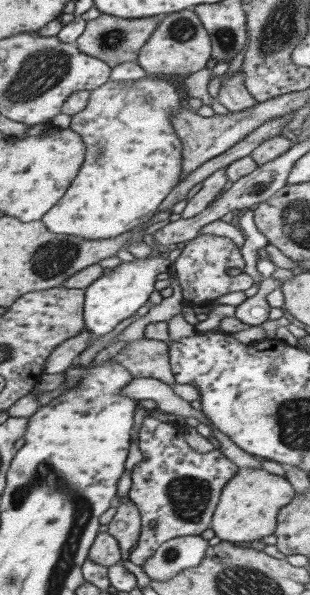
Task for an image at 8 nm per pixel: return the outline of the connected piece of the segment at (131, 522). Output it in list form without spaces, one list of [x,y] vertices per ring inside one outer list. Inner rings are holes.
[[[126,496],[123,498],[115,497],[118,504],[116,512],[106,527],[107,532],[117,541],[120,557],[126,560],[129,556],[128,551],[137,542],[140,531],[140,514],[133,501]]]

